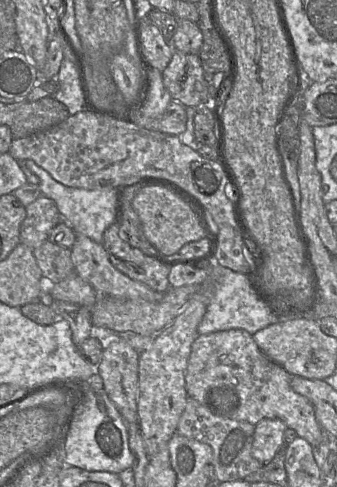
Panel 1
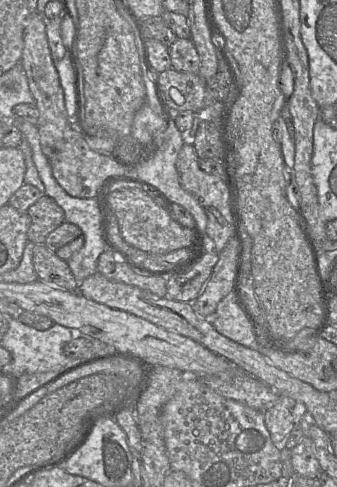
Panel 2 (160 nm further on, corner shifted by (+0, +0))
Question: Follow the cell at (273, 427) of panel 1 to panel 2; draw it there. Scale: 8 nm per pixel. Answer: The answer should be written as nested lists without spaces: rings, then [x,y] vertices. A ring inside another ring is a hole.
[[[281,395],[278,402],[264,412],[265,425],[272,442],[279,449],[286,447],[286,441],[293,429],[300,428],[300,423],[307,413],[305,404],[289,396]]]

